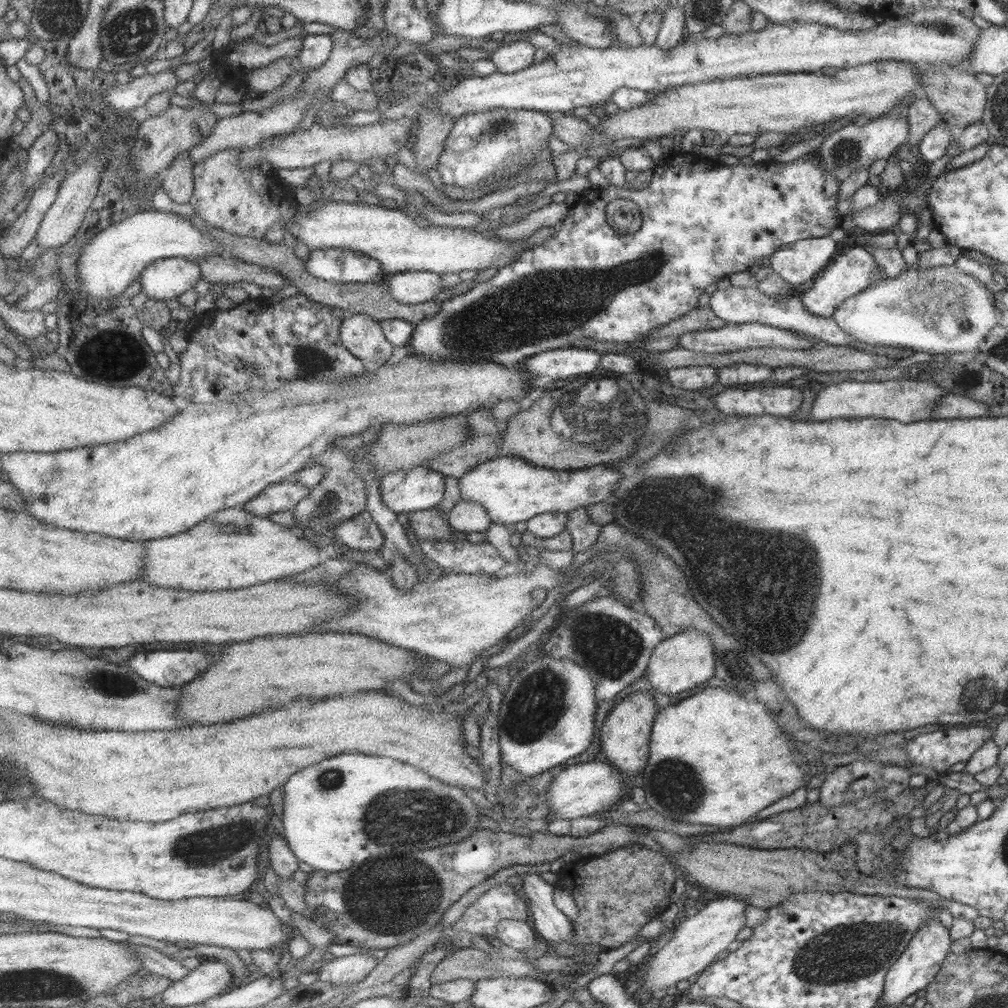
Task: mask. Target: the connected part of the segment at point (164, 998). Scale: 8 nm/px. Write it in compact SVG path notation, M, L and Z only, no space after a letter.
M209 959L179 982L173 982L158 1000L167 1007L201 1005L234 988L233 968L227 962Z

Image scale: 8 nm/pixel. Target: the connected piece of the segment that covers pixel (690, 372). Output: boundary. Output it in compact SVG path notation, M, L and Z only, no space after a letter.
M699 365L670 368L666 370L665 380L681 390L701 390L717 380L716 368Z

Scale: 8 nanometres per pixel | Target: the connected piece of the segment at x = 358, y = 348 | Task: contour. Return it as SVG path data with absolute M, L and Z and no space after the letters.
M347 315L340 335L349 352L364 362L383 365L393 356L395 345L388 339L380 321L373 315Z

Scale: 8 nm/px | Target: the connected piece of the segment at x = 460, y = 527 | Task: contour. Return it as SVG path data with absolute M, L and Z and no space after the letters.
M461 499L449 510L446 518L451 530L464 533L485 532L492 523L479 504Z

